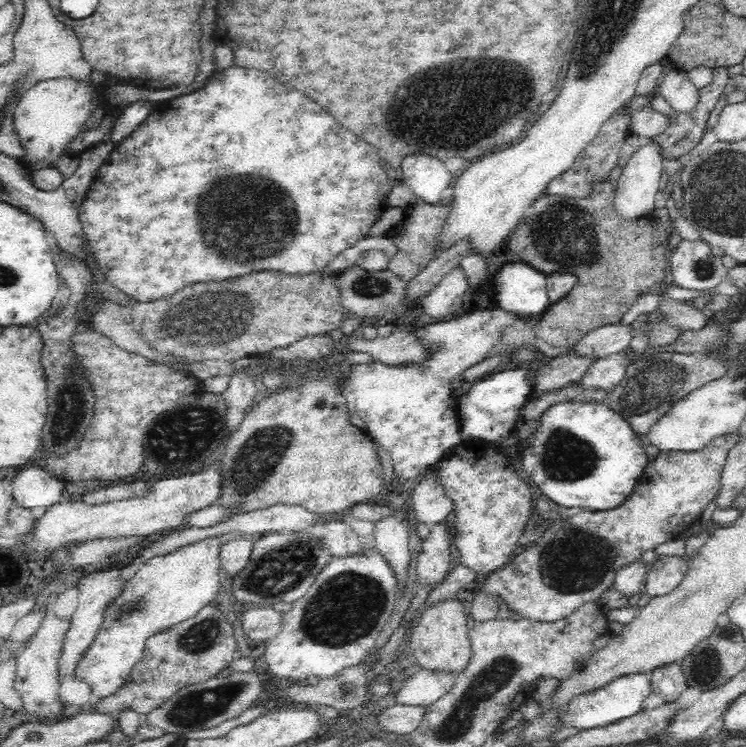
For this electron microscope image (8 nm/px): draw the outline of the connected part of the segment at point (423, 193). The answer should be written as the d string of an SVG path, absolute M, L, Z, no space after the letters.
M410 154L402 160L400 181L428 204L438 203L442 190L451 186L450 176L448 168L436 156Z

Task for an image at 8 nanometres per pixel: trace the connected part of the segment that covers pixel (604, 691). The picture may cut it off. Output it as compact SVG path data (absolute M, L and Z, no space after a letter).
M632 674L612 680L606 686L593 691L575 696L567 711L567 718L574 727L580 730L603 727L614 724L623 718L634 716L642 711L644 700L652 692L651 678L649 674Z

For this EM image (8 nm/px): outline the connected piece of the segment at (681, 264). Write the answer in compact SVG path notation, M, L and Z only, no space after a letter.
M682 238L674 250L668 251L669 272L674 284L692 290L706 290L726 281L727 268L720 256L705 240Z

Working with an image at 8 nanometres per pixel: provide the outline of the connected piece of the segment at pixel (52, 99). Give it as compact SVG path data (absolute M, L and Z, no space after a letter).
M68 79L43 80L21 96L12 121L20 145L26 150L26 156L22 159L28 169L40 170L50 167L50 162L54 162L60 156L64 146L73 142L75 136L81 132L92 108L88 103L88 96L88 87Z

